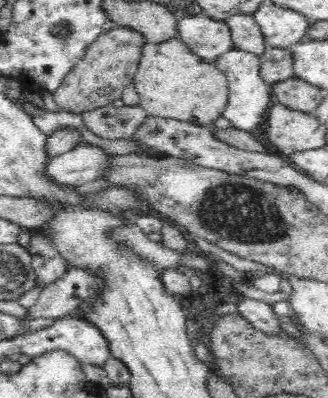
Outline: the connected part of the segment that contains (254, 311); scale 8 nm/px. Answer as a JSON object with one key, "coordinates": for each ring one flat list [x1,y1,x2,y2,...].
{"coordinates":[[235,291,238,297,238,312,254,326,254,328,266,332,266,334,276,335,284,332,280,328,278,316,274,313,273,307,268,303,255,301,250,297,238,291]]}

